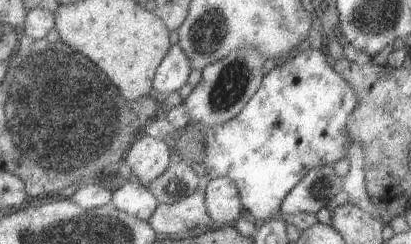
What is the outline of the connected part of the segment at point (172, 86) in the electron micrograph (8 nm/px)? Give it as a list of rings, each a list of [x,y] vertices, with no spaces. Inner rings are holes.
[[[179,43],[172,46],[165,61],[159,66],[153,88],[157,96],[164,97],[181,90],[193,72],[192,62]]]

